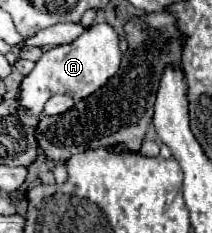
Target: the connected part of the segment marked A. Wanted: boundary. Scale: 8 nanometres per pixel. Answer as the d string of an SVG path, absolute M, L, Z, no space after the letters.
M94 23L76 41L48 49L36 63L34 71L22 79L20 99L18 99L20 105L26 107L30 113L40 115L46 101L54 93L70 95L74 101L80 101L80 99L92 95L120 69L122 51L120 51L118 43L120 43L120 37L112 25Z

